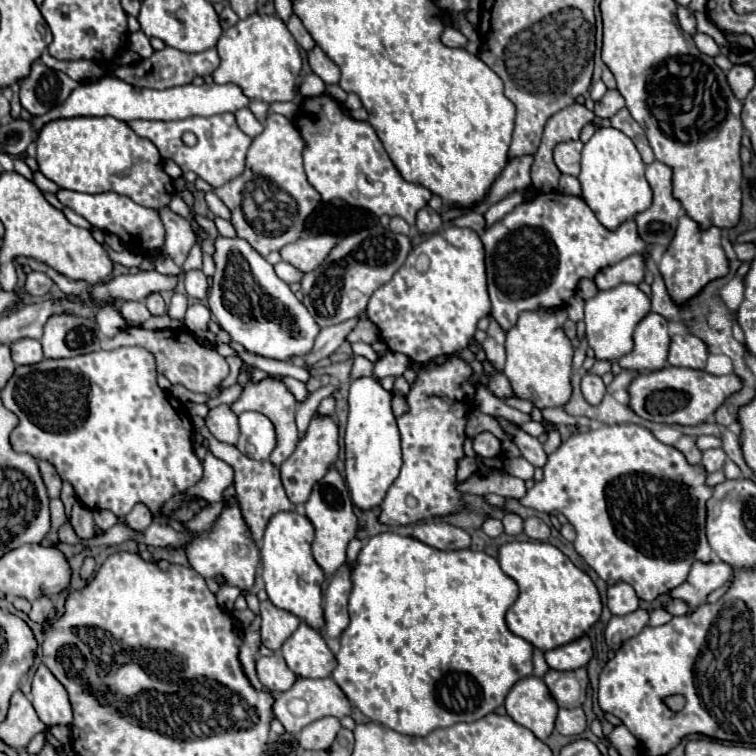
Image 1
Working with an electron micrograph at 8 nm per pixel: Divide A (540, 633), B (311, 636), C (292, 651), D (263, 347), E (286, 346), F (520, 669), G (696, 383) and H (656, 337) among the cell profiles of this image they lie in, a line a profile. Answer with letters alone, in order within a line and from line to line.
A
B C
D E
F
G
H

